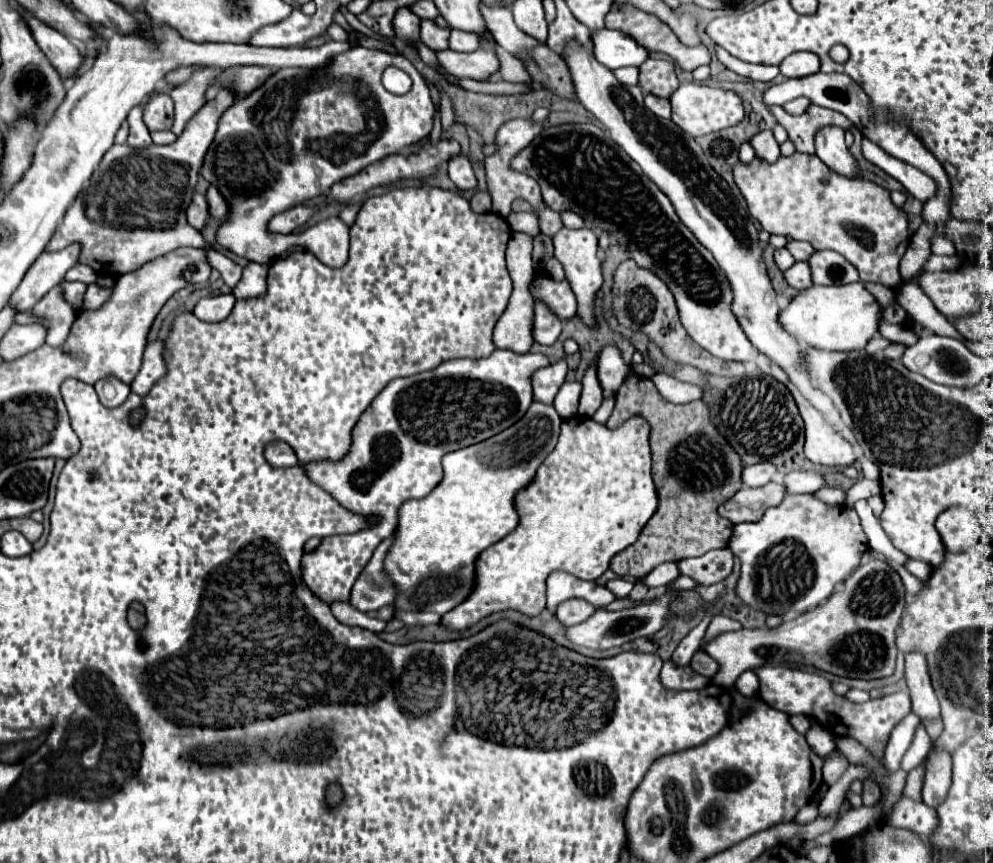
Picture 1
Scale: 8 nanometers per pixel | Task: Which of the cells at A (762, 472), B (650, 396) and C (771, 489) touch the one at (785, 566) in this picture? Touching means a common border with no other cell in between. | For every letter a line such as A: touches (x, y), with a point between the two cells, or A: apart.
A: apart
B: touches (730, 535)
C: touches (763, 514)

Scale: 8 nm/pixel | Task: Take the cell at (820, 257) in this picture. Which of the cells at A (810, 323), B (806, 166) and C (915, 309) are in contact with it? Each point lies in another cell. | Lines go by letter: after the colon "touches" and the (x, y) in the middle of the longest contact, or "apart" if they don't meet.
A: touches (836, 284)
B: touches (844, 258)
C: apart

